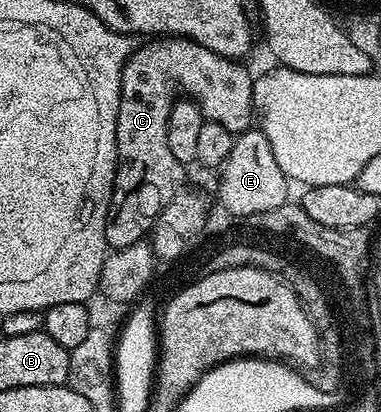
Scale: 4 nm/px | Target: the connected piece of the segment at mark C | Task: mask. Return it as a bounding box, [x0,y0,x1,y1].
[105,37,255,249]

